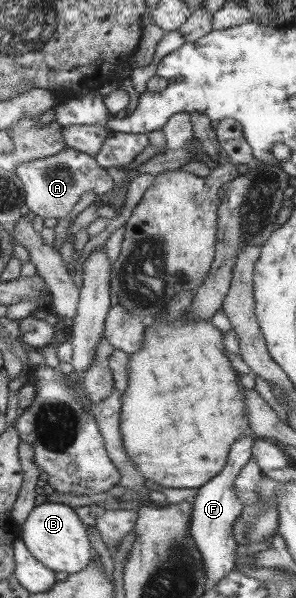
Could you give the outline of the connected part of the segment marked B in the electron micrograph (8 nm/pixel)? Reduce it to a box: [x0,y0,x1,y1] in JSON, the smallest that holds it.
[20,501,91,574]

